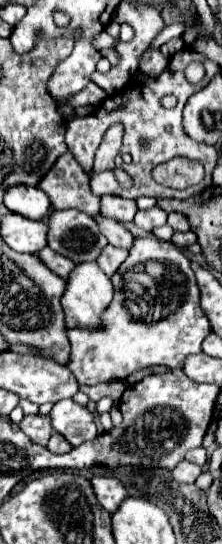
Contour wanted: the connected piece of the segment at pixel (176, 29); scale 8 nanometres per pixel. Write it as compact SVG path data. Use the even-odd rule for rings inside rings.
M182 22L173 23L170 26L166 26L152 41L150 48L159 49L163 44L167 43L174 37L181 37L185 29L185 25Z

